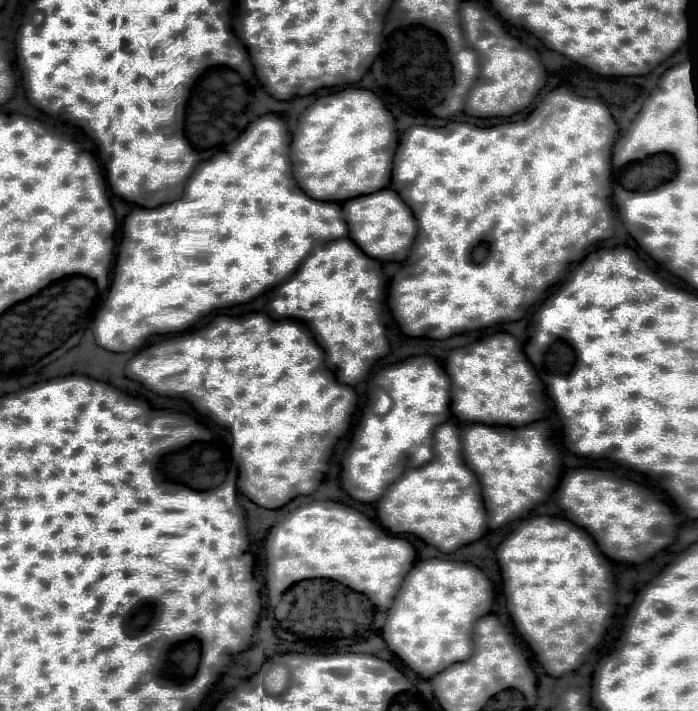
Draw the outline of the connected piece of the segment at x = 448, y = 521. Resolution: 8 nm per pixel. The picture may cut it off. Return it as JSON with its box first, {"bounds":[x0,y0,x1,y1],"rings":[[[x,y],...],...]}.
{"bounds":[377,423,487,553],"rings":[[[445,423],[435,431],[433,459],[411,469],[395,481],[377,503],[377,517],[391,533],[411,533],[443,553],[451,553],[477,541],[485,533],[487,513],[481,501],[479,483],[461,459],[459,425]]]}

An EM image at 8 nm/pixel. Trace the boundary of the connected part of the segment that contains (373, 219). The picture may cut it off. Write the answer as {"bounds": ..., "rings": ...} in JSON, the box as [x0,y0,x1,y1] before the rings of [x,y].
{"bounds":[343,189,417,261],"rings":[[[383,189],[371,195],[355,197],[343,203],[345,223],[349,227],[349,239],[371,259],[377,261],[405,261],[411,243],[417,233],[417,223],[411,209],[391,189]]]}

